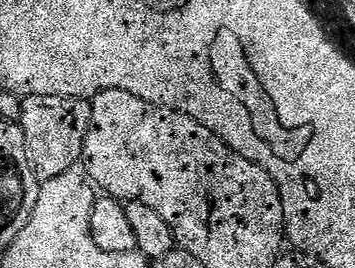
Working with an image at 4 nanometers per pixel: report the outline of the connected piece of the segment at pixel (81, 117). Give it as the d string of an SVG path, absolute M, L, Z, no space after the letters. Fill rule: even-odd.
M32 96L21 99L20 105L22 105L20 125L30 145L30 157L34 159L39 179L55 178L75 169L83 161L84 144L88 136L88 128L92 124L90 102L85 98L73 98L72 96Z

